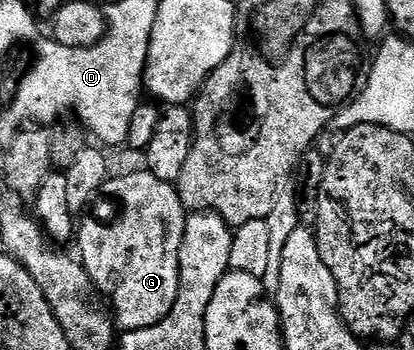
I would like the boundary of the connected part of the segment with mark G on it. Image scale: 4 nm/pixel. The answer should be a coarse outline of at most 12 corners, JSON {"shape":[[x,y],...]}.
{"shape":[[144,168],[74,245],[121,331],[174,308],[188,214]]}

